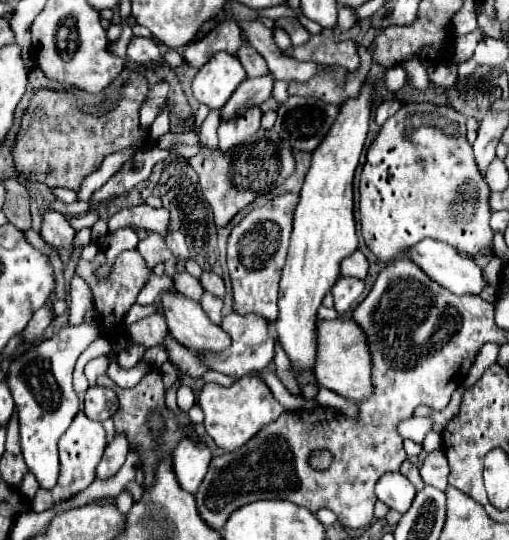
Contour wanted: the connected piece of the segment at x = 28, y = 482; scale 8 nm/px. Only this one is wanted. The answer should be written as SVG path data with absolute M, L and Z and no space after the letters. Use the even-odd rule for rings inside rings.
M28 473L28 475L24 477L24 483L22 483L22 487L20 487L20 495L22 495L26 501L32 501L38 489L40 489L40 485L36 483L36 477L34 477L32 473Z

